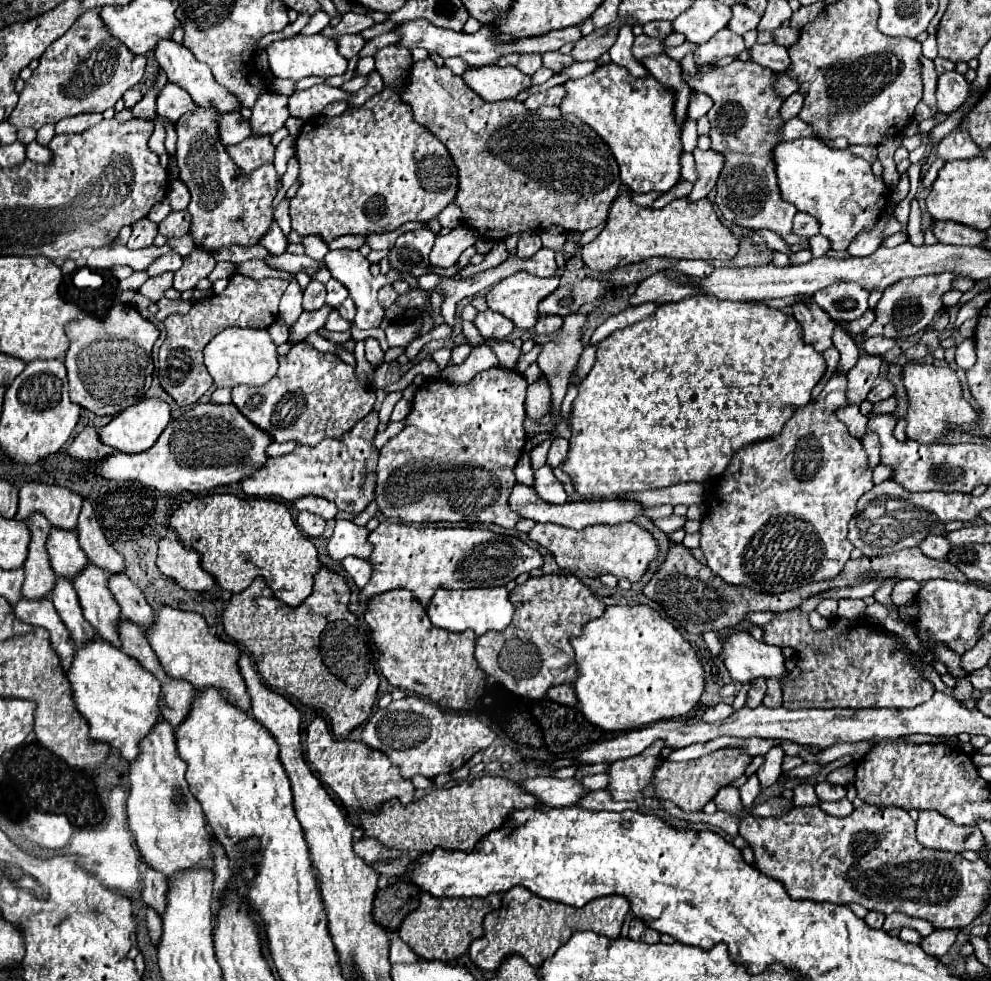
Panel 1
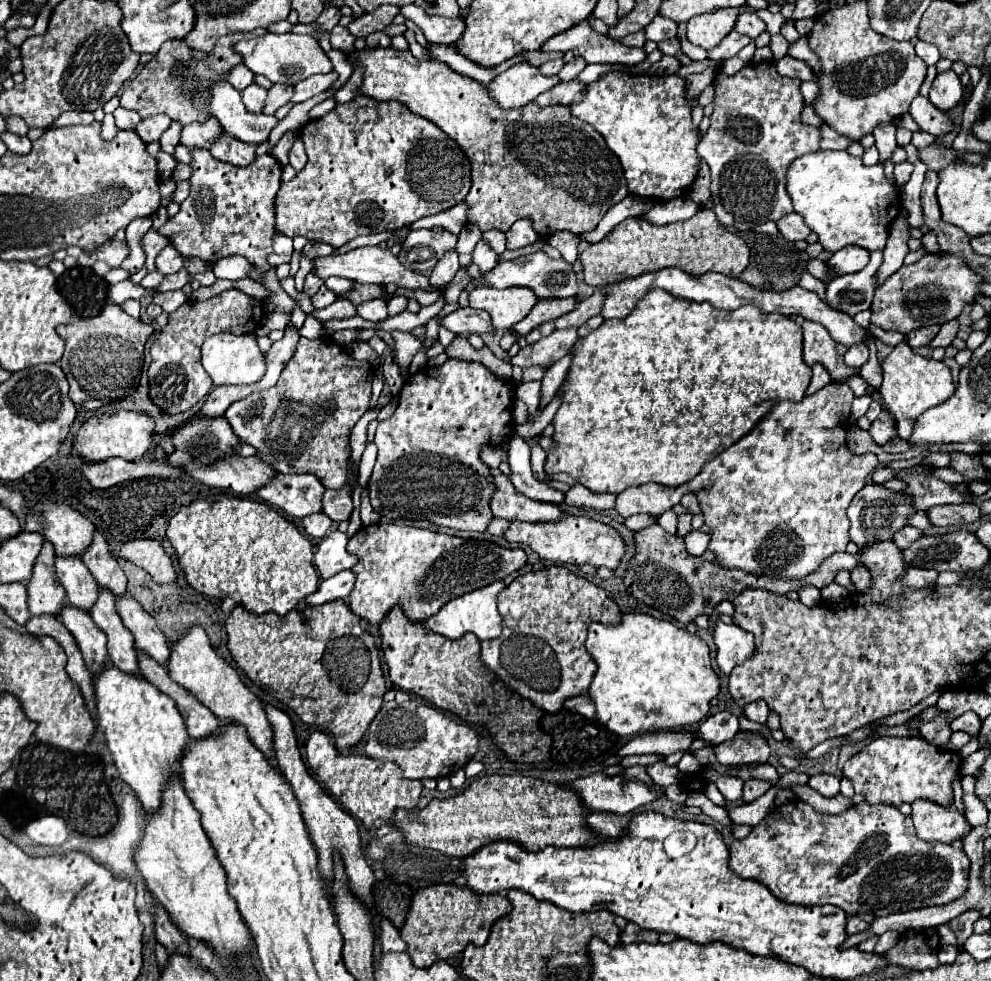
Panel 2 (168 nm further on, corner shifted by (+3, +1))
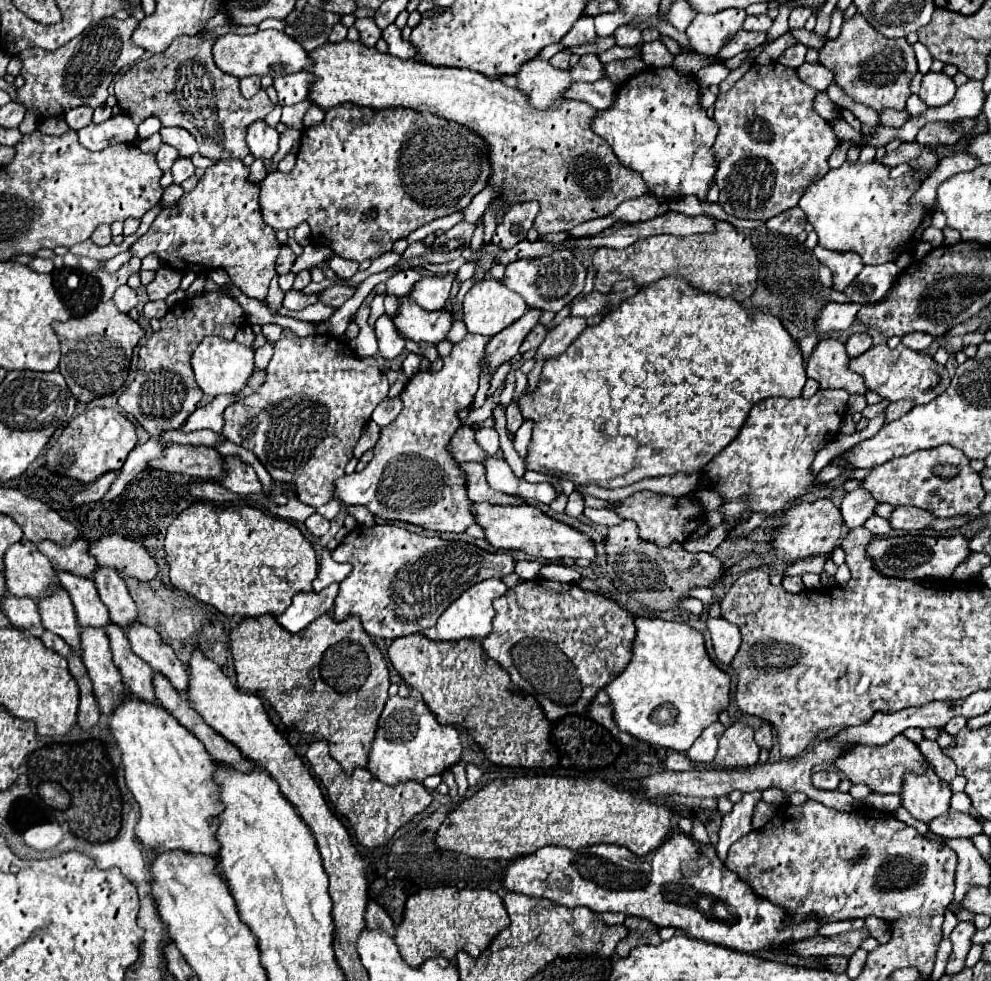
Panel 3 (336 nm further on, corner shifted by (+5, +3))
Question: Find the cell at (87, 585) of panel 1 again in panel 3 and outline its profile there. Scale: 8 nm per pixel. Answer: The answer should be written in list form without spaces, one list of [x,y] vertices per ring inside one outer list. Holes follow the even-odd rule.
[[[106,625],[106,633],[110,637],[114,663],[118,665],[118,669],[124,677],[124,685],[126,685],[128,693],[134,695],[136,699],[142,699],[144,703],[156,703],[156,695],[154,695],[154,687],[152,687],[154,671],[148,667],[148,663],[144,663],[138,655],[132,653],[126,633],[120,627]]]

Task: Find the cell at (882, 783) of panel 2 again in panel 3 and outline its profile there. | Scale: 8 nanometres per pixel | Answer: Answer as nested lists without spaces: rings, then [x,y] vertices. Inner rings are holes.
[[[904,735],[894,737],[886,745],[860,745],[860,743],[856,743],[838,755],[834,765],[852,783],[864,783],[864,785],[868,785],[870,791],[876,791],[876,793],[900,793],[904,773],[908,773],[908,771],[914,771],[914,773],[920,771],[922,773],[926,769],[924,755],[920,753],[918,745],[912,743],[910,739],[906,739]]]

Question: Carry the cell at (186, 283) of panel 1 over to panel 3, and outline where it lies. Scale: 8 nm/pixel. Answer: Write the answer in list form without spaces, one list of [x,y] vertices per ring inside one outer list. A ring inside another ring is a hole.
[[[162,265],[156,271],[156,277],[152,279],[152,283],[146,287],[148,289],[148,299],[150,301],[166,299],[170,293],[178,291],[180,279],[182,279],[182,271],[176,271],[172,267],[168,267],[168,265]]]

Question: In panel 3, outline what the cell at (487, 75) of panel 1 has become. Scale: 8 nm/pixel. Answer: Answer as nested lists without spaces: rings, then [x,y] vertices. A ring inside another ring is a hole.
[[[536,57],[522,65],[518,77],[518,89],[530,97],[530,105],[536,109],[556,107],[566,97],[564,93],[572,85],[570,69],[552,67],[548,61]]]

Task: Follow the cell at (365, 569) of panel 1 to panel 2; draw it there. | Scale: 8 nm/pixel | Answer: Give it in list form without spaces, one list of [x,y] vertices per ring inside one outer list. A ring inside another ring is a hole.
[[[344,569],[342,573],[336,573],[334,577],[322,581],[320,587],[318,587],[318,591],[312,593],[310,597],[306,597],[304,603],[300,605],[300,609],[304,605],[322,605],[326,601],[346,599],[346,597],[350,597],[352,589],[354,589],[354,571]]]

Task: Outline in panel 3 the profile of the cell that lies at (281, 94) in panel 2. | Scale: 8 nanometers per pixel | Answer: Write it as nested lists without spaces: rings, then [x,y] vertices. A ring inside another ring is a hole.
[[[200,35],[176,37],[166,51],[136,61],[118,77],[114,93],[120,109],[134,123],[142,123],[146,117],[158,117],[162,125],[186,129],[198,141],[200,155],[212,161],[244,159],[248,155],[244,131],[258,119],[265,119],[275,105],[262,89],[250,101],[240,95],[238,79],[224,75],[212,59],[214,41],[216,39],[204,41]]]

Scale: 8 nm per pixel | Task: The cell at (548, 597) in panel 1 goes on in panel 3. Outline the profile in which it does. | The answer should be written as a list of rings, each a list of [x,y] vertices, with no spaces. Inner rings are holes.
[[[524,581],[512,587],[504,597],[494,601],[494,629],[482,641],[488,657],[504,667],[516,687],[528,695],[540,697],[540,705],[550,721],[558,721],[566,715],[586,715],[588,705],[600,689],[604,689],[612,675],[618,675],[632,659],[632,643],[636,637],[634,617],[618,607],[614,601],[584,591],[572,583],[558,581]]]

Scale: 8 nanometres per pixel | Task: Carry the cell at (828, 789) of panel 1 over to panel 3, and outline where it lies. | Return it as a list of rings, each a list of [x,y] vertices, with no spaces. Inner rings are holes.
[[[818,771],[812,775],[812,783],[816,789],[836,789],[840,783],[838,773],[832,771]]]

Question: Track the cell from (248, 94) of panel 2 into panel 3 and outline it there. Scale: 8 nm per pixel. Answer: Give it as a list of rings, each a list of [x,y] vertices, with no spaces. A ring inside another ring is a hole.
[[[244,77],[244,79],[240,79],[240,93],[246,97],[246,99],[250,99],[256,91],[260,91],[260,77]]]

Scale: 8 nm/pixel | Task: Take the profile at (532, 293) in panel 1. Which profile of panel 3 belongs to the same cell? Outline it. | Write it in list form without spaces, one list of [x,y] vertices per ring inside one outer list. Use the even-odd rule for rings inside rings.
[[[482,279],[472,285],[472,289],[466,293],[462,301],[462,313],[464,313],[464,325],[468,333],[480,333],[484,337],[494,337],[514,321],[518,321],[526,313],[528,305],[520,295],[514,291],[508,291],[500,281],[496,279]]]

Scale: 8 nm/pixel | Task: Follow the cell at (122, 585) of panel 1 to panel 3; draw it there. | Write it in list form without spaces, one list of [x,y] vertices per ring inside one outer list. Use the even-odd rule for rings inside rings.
[[[134,623],[126,629],[126,637],[132,645],[132,651],[144,659],[156,673],[162,673],[176,691],[188,689],[188,671],[174,655],[172,647],[166,645],[160,635],[152,627],[144,627],[142,623]]]

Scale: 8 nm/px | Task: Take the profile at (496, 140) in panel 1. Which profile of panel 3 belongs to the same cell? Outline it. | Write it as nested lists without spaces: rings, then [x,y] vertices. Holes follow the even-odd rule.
[[[356,41],[324,43],[308,53],[314,61],[304,71],[316,79],[308,99],[328,111],[344,103],[370,107],[376,111],[404,107],[420,113],[434,113],[474,129],[490,147],[492,177],[488,185],[500,187],[500,199],[508,205],[538,201],[540,215],[534,227],[538,233],[568,231],[578,223],[610,215],[620,203],[648,193],[642,177],[620,165],[608,143],[592,133],[590,125],[598,111],[582,101],[566,99],[556,109],[534,109],[520,89],[506,87],[500,79],[490,79],[470,69],[450,69],[398,59],[364,47]]]

